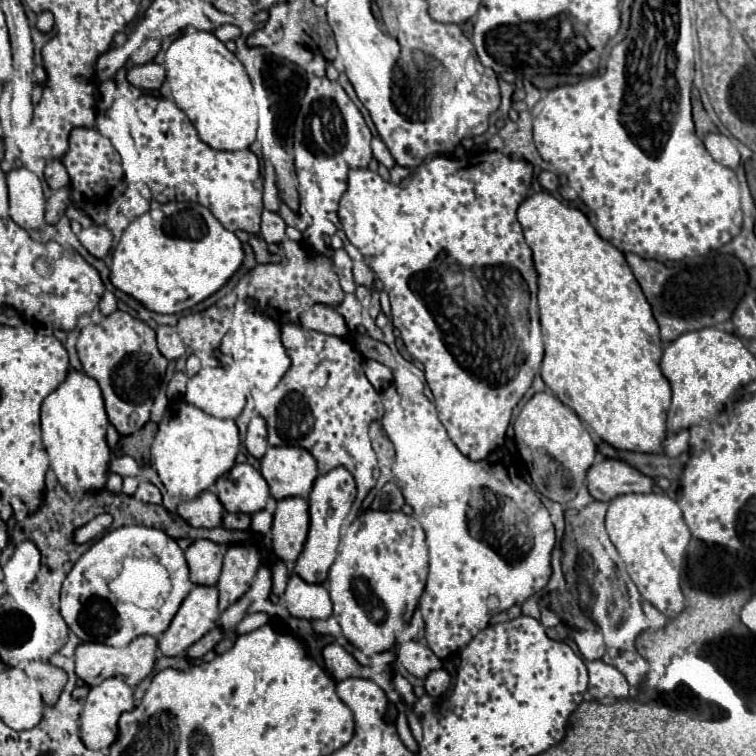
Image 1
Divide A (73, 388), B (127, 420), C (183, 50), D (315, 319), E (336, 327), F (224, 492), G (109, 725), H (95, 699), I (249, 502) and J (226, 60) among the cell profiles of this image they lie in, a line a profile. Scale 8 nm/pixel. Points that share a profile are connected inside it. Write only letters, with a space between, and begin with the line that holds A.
A
B
C J
D E
F I
G H

